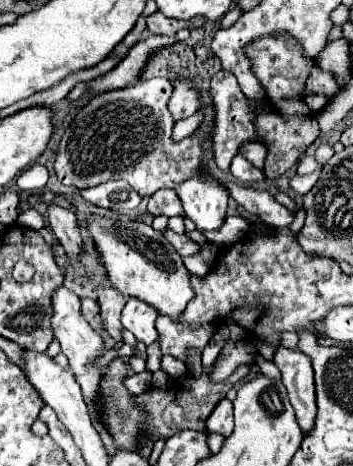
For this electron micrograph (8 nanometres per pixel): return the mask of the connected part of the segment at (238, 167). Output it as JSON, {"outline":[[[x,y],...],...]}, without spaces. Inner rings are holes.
{"outline":[[[236,155],[232,165],[230,165],[230,173],[242,181],[242,183],[256,183],[256,181],[264,181],[264,173],[260,169],[256,169],[246,157]]]}

